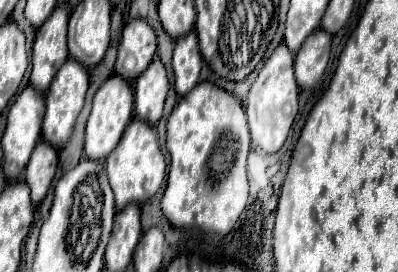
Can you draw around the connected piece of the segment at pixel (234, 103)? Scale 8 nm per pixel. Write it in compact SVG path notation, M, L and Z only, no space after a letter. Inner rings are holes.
M210 81L198 83L196 89L192 89L192 93L184 95L178 101L178 105L168 117L166 147L170 153L170 169L168 169L168 185L162 197L164 217L174 227L180 229L198 225L202 231L218 235L230 233L248 199L248 181L246 181L248 145L250 133L242 101ZM222 135L236 141L236 157L232 163L232 173L224 173L224 177L216 183L210 179L208 161Z

